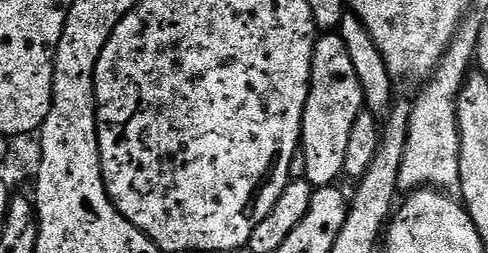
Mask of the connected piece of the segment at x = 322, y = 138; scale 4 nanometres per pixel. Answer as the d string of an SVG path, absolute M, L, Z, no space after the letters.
M327 31L316 40L315 50L311 56L311 82L309 95L303 108L303 122L299 132L301 150L305 155L305 180L315 189L324 189L327 185L335 185L338 177L344 176L345 147L349 147L349 131L359 114L364 112L363 92L357 79L357 71L353 71L353 62L349 59L349 51L345 51L345 43L338 32Z

